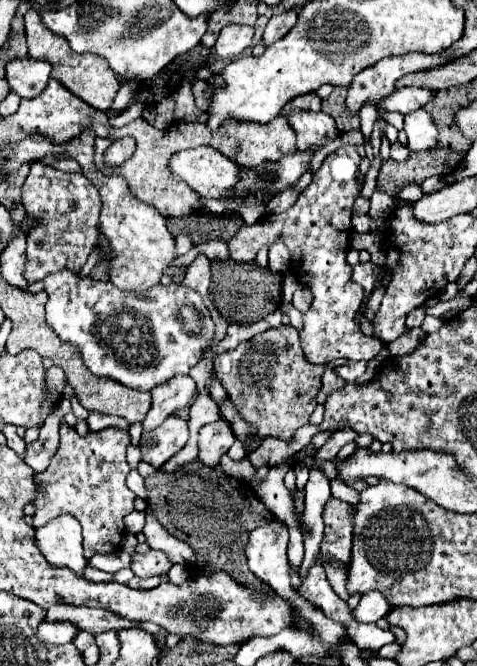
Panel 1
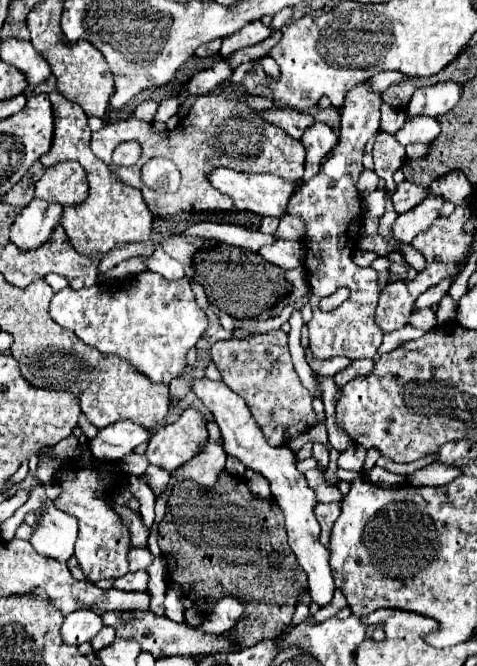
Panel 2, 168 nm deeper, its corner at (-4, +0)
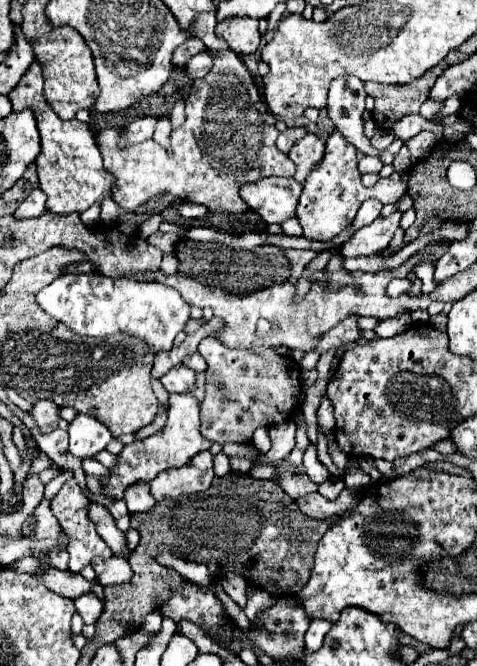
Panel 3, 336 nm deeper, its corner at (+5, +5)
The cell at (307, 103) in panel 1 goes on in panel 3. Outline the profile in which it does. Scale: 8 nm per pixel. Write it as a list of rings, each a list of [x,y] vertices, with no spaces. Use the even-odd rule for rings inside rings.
[[[287,127],[283,133],[279,133],[279,139],[277,139],[277,145],[279,149],[283,149],[283,153],[287,153],[291,149],[291,145],[301,139],[305,135],[305,127]]]

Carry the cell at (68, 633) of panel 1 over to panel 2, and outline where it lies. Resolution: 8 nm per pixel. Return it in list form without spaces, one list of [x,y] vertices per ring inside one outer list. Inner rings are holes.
[[[76,610],[66,616],[62,626],[62,638],[72,644],[80,646],[84,642],[90,642],[100,630],[102,630],[102,616],[92,610]]]

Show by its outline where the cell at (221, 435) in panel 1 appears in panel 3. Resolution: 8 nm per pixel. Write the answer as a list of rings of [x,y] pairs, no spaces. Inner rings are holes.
[[[201,451],[183,467],[169,467],[167,471],[159,473],[149,485],[155,499],[165,497],[179,497],[187,493],[207,491],[213,481],[213,455],[209,451]]]

